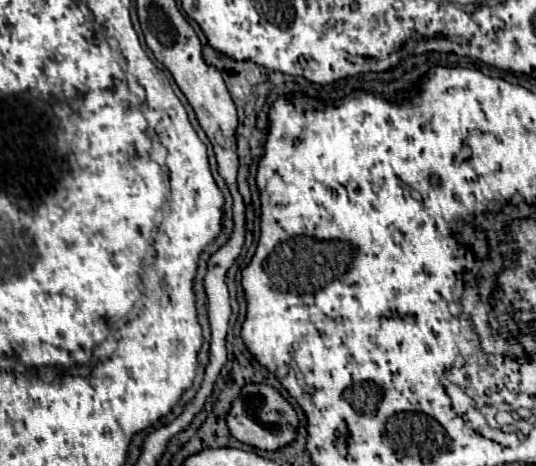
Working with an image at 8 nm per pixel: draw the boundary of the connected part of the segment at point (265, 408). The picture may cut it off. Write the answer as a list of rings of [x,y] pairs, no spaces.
[[[246,384],[228,412],[228,428],[234,438],[244,444],[250,444],[258,450],[280,450],[288,446],[298,436],[298,416],[288,400],[268,384]]]

